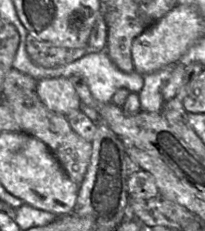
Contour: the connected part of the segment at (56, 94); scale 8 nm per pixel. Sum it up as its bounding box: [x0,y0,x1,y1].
[36,78,81,116]

